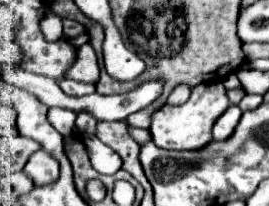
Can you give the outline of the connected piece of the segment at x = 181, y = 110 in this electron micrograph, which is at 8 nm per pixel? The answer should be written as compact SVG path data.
M206 82L198 84L192 88L192 96L188 102L180 106L170 106L164 104L152 114L150 122L150 134L152 140L158 148L168 148L168 150L196 150L206 146L212 136L210 136L210 126L216 122L216 118L228 108L228 98L226 98L226 88L222 82Z

